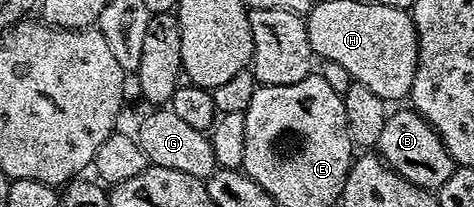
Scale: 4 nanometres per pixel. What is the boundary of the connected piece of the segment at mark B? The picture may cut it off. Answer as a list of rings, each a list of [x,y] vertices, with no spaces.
[[[406,107],[398,113],[389,113],[387,123],[383,123],[383,132],[375,147],[382,161],[403,179],[415,183],[421,189],[436,191],[451,179],[455,168],[452,155],[447,151],[443,139],[433,129],[432,123],[422,117],[416,109]]]

